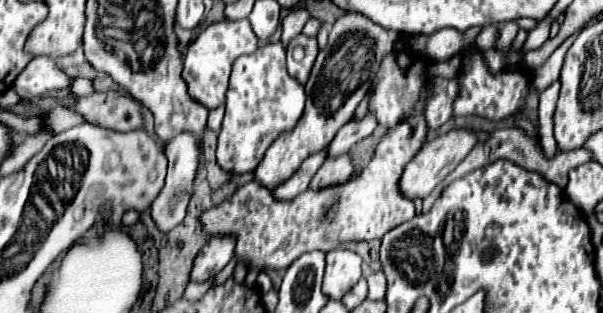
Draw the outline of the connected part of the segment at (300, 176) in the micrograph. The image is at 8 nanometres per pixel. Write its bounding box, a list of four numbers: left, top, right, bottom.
[274,148,328,200]

